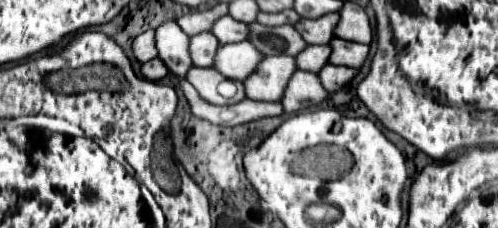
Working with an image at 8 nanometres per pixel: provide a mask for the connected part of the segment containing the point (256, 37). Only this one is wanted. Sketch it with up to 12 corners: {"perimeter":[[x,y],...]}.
{"perimeter":[[247,24],[261,54],[299,54],[307,44],[291,24]]}

